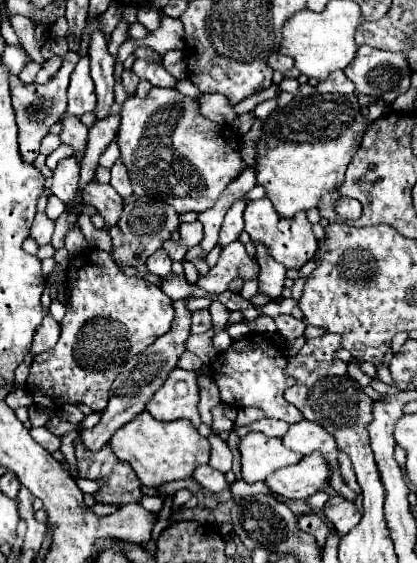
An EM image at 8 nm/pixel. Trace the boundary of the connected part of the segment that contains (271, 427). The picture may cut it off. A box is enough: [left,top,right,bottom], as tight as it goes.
[235,419,289,437]

